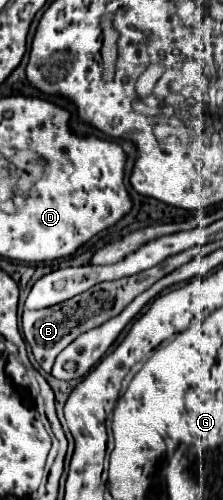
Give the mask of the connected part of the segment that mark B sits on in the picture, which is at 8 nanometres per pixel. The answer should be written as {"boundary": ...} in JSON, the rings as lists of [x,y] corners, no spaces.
{"boundary":[[[184,252],[182,258],[180,256],[172,256],[168,260],[164,260],[162,264],[148,268],[136,276],[128,276],[128,278],[120,278],[114,282],[104,282],[104,284],[96,284],[96,288],[90,288],[88,292],[84,292],[84,296],[74,296],[72,300],[66,300],[64,304],[56,304],[52,308],[44,308],[44,310],[24,310],[22,316],[22,332],[24,338],[28,340],[32,354],[36,358],[36,362],[44,368],[44,372],[52,370],[52,364],[56,360],[56,356],[72,342],[76,340],[80,334],[108,322],[110,318],[118,316],[140,292],[148,290],[156,280],[164,278],[168,272],[172,272],[174,268],[178,268],[180,264],[184,264]]]}

